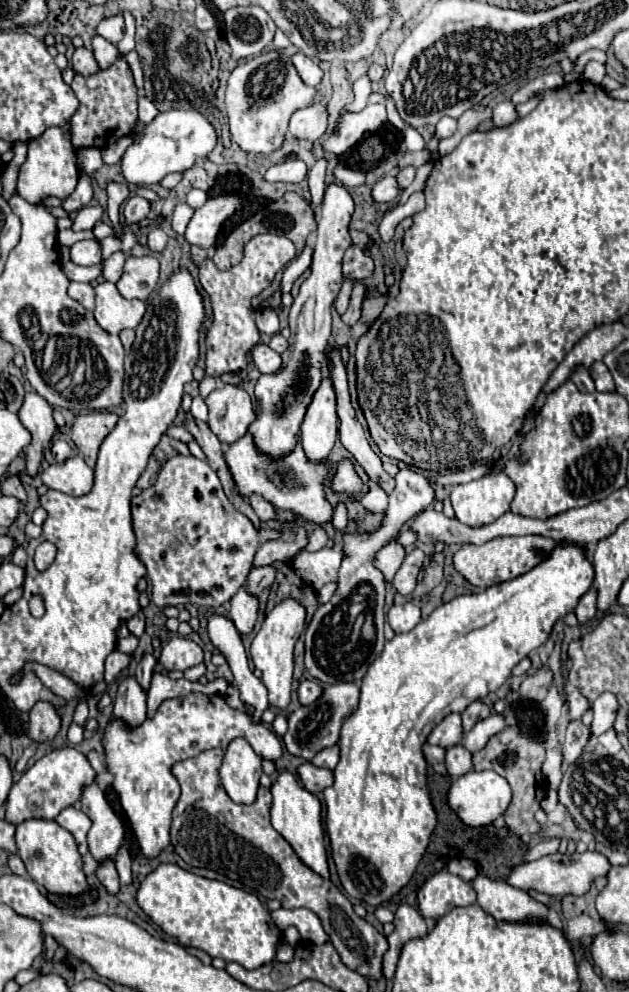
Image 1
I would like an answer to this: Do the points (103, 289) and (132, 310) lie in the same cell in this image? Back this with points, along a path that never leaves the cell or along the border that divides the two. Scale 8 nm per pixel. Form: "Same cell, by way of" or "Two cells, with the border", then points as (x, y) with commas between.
Same cell, by way of (114, 308)

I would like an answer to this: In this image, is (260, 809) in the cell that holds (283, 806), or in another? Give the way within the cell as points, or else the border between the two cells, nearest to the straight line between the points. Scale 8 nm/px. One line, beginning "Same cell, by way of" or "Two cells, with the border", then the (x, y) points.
Two cells, with the border (271, 789), (273, 802), (271, 802), (270, 815), (274, 829), (286, 839), (290, 847), (294, 849), (294, 853), (300, 858), (300, 861), (321, 877)

